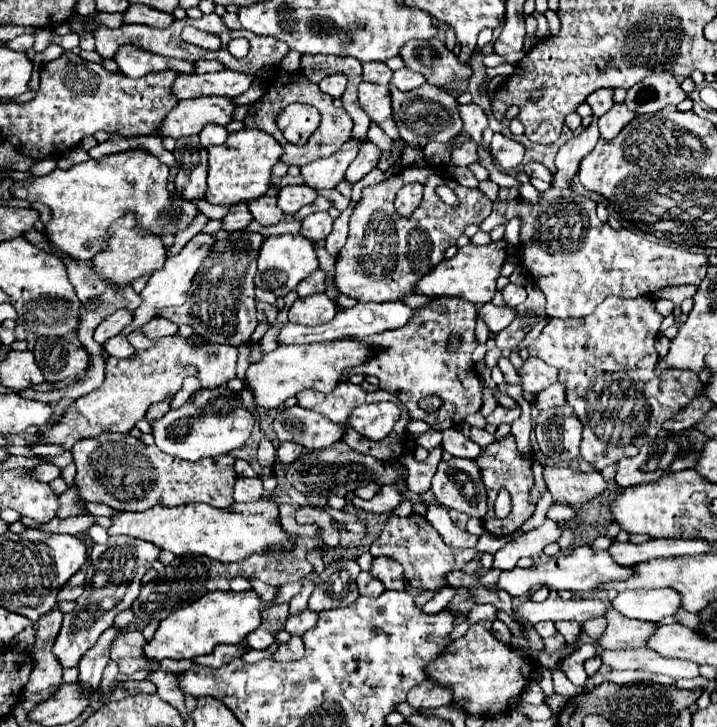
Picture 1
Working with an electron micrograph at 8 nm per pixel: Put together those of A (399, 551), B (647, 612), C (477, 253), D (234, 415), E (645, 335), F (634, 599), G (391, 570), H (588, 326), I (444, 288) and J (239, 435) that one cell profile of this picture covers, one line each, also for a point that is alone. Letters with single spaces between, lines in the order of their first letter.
A
B F
C I
D J
E H
G

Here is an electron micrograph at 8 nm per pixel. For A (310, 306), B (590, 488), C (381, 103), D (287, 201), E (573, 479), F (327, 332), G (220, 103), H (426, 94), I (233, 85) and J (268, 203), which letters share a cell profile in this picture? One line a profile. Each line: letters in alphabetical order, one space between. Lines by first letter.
A
B E
C
D
F
G
H
I
J

